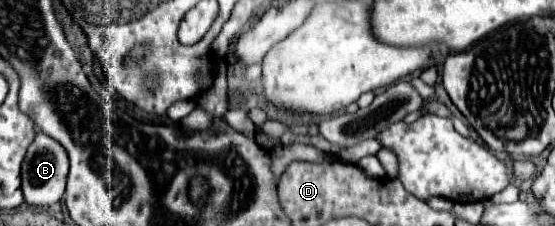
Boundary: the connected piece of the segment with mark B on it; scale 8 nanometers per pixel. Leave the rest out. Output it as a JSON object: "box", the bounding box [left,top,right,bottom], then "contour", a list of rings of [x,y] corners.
{"box":[22,133,68,207],"contour":[[[38,133],[34,143],[28,147],[28,153],[22,163],[22,191],[26,203],[36,207],[50,207],[54,203],[60,203],[66,189],[66,177],[68,177],[68,155],[64,147],[46,133]]]}

